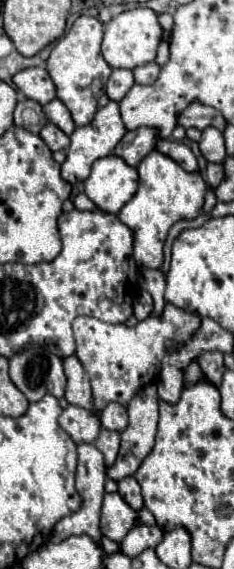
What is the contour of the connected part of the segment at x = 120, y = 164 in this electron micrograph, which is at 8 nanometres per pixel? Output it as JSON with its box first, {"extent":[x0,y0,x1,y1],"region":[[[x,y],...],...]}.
{"extent":[85,154,137,214],"region":[[[109,154],[105,158],[99,158],[93,168],[91,168],[91,176],[85,180],[85,194],[105,212],[117,214],[121,210],[121,206],[125,202],[129,202],[129,198],[133,198],[133,194],[137,192],[137,170],[133,166],[129,166],[123,158],[117,158],[115,154]]]}

